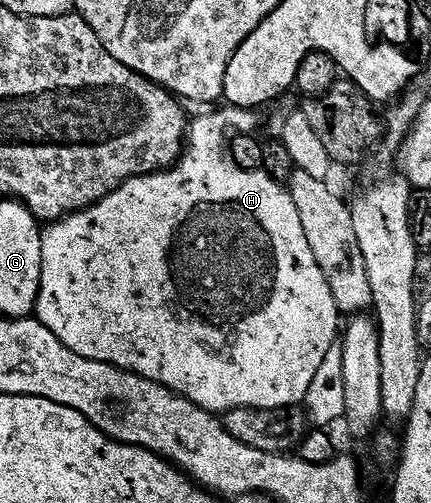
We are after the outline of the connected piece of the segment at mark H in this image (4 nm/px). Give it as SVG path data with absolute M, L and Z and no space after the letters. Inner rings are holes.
M221 107L189 121L184 151L169 168L146 172L143 176L129 176L121 186L113 188L95 204L89 204L78 212L67 212L62 219L47 223L41 229L40 286L33 315L48 326L48 330L52 330L52 334L56 334L56 338L68 346L68 350L84 358L127 368L138 376L187 396L193 404L209 408L215 414L221 414L228 408L277 410L297 405L305 397L312 374L316 374L320 362L324 362L324 354L328 354L339 335L340 313L336 302L332 302L332 290L328 290L324 274L320 274L320 266L316 266L316 258L312 258L308 238L304 238L304 230L300 226L300 214L296 214L289 191L283 185L281 188L266 170L244 170L232 162L230 140L239 132L253 133L254 127L260 124L259 113L252 108Z

